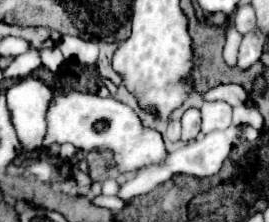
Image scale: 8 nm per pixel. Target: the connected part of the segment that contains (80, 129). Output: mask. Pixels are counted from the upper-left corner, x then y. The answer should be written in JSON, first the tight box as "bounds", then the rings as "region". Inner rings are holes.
{"bounds":[44,85,167,171],"region":[[[57,85],[53,87],[53,105],[49,105],[46,120],[44,148],[53,143],[73,143],[77,149],[83,151],[105,149],[115,155],[115,167],[121,171],[133,171],[139,167],[161,163],[167,157],[161,135],[153,129],[145,129],[133,109],[115,101],[113,97],[103,99],[99,95],[79,91],[67,93],[61,85]]]}

